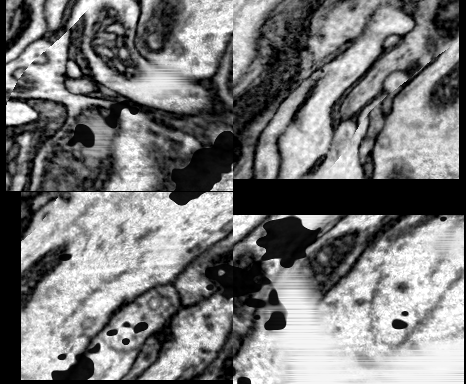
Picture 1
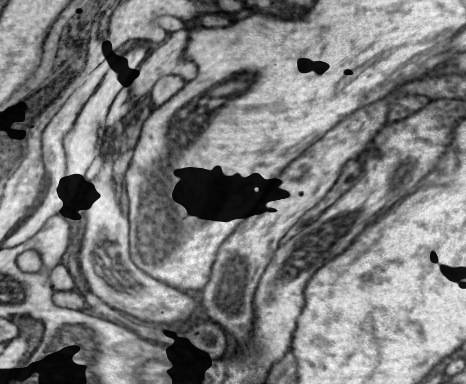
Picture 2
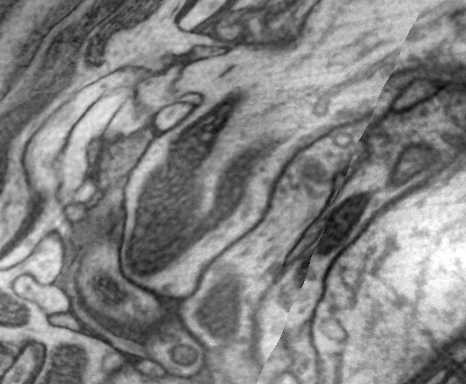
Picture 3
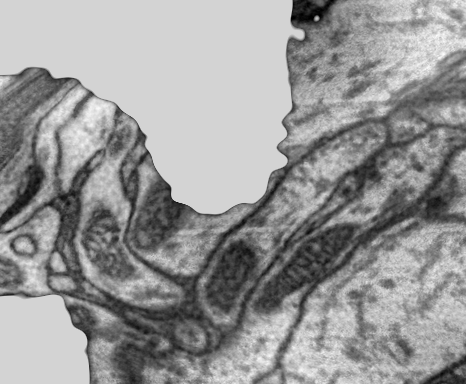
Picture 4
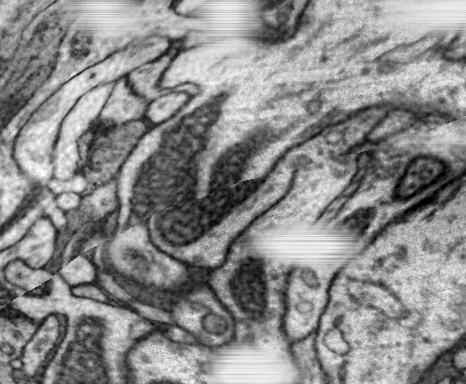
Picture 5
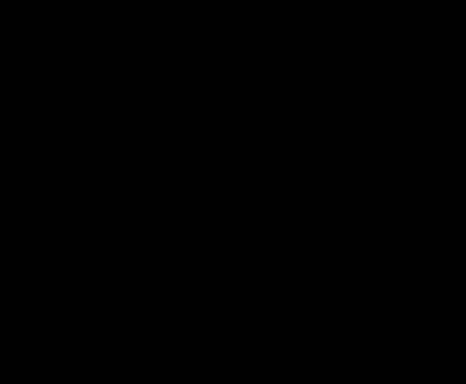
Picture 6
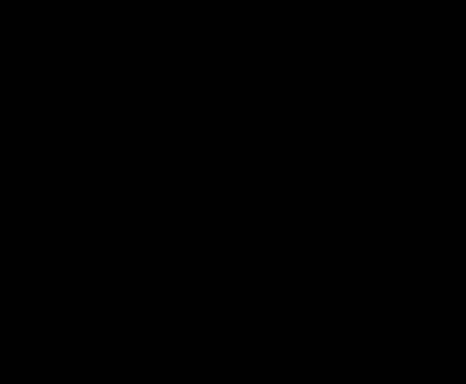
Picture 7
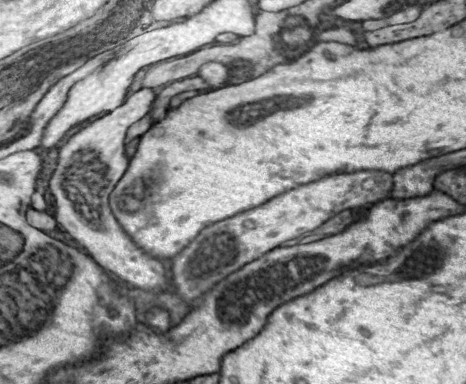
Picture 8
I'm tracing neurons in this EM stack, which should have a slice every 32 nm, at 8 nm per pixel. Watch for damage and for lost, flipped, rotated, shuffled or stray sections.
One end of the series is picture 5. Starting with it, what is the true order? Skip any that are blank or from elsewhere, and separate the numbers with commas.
5, 3, 2, 4, 1, 8

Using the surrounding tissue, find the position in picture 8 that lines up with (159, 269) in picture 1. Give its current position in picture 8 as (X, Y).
(390, 156)

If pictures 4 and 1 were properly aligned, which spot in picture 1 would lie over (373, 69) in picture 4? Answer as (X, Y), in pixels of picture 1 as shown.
(154, 233)

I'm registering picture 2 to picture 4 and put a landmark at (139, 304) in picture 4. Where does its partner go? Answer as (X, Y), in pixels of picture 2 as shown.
(158, 321)

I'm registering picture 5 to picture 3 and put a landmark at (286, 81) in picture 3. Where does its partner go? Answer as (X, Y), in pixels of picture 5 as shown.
(280, 74)

